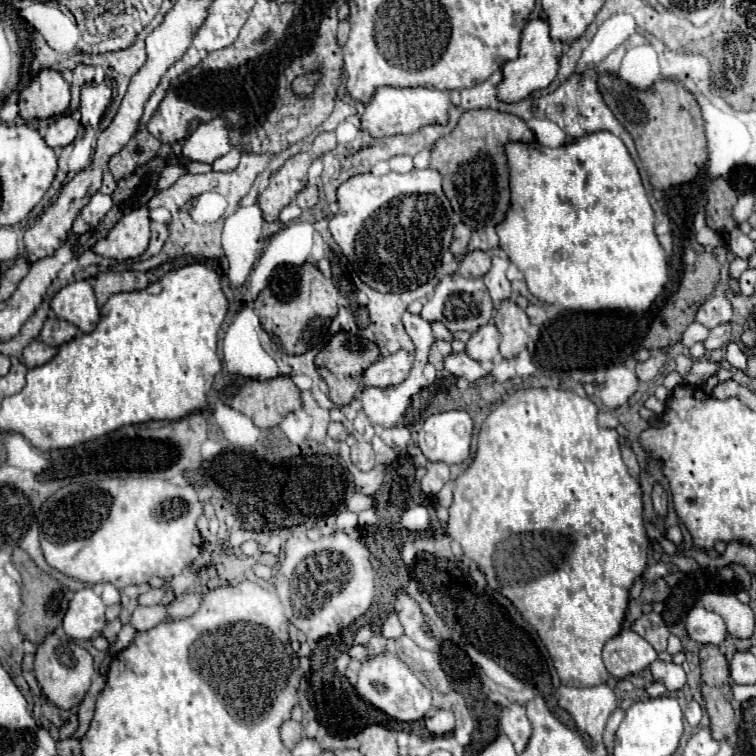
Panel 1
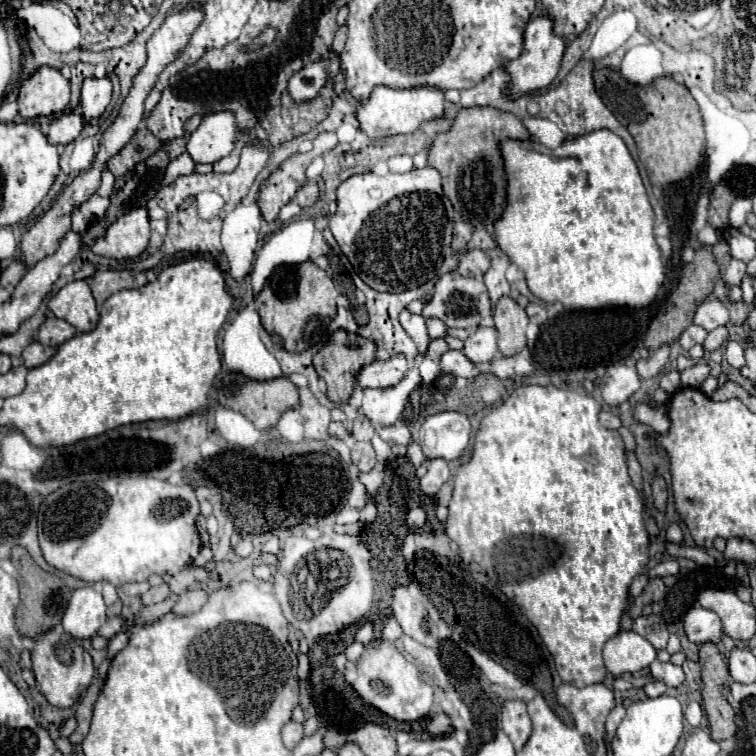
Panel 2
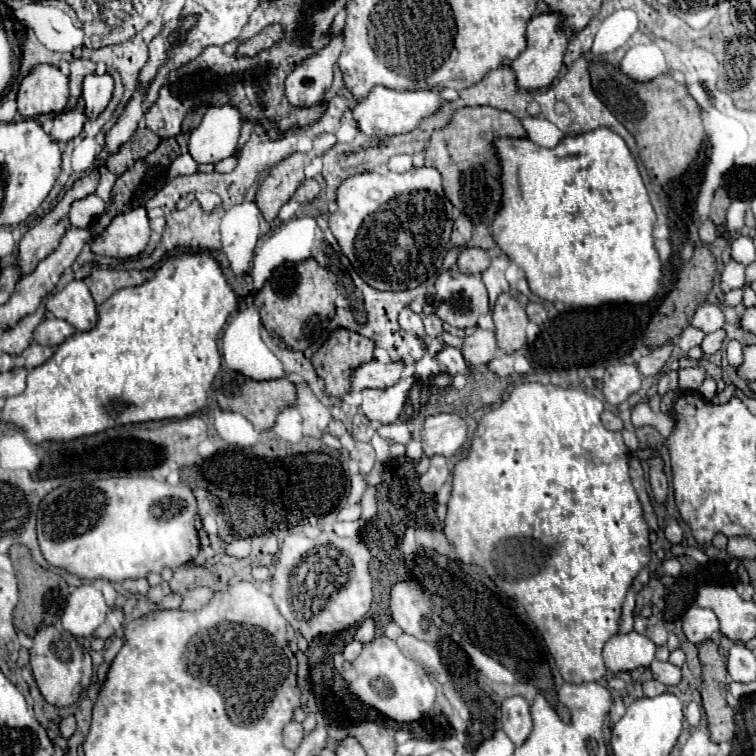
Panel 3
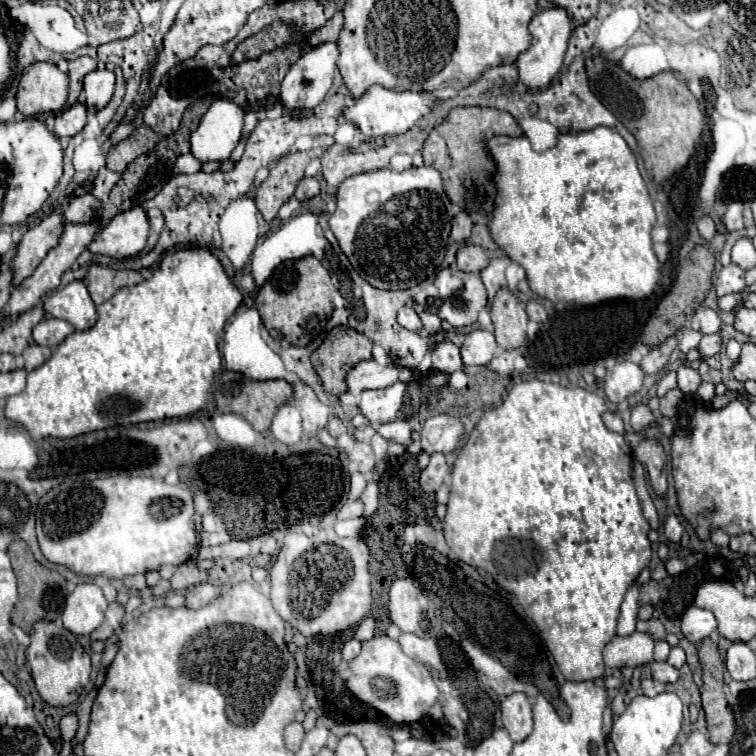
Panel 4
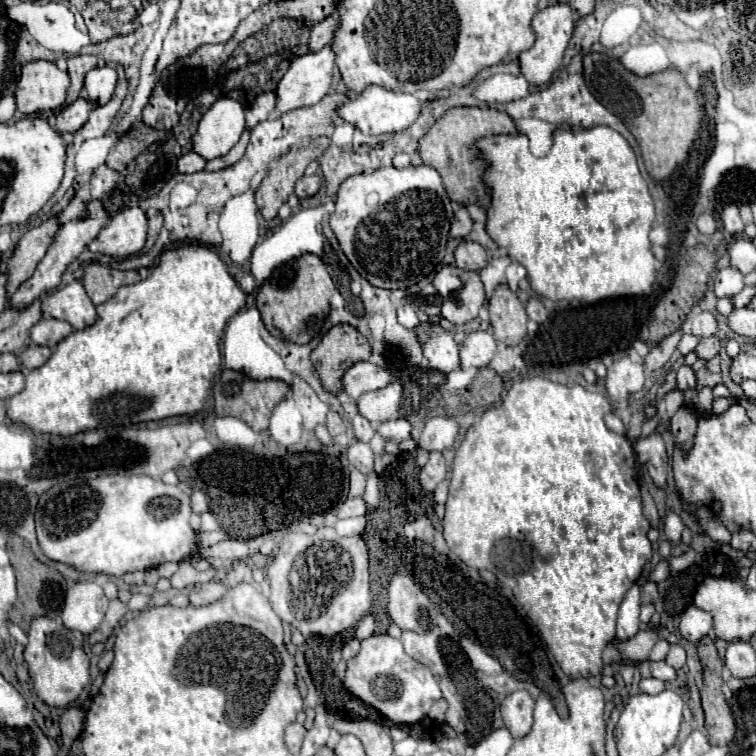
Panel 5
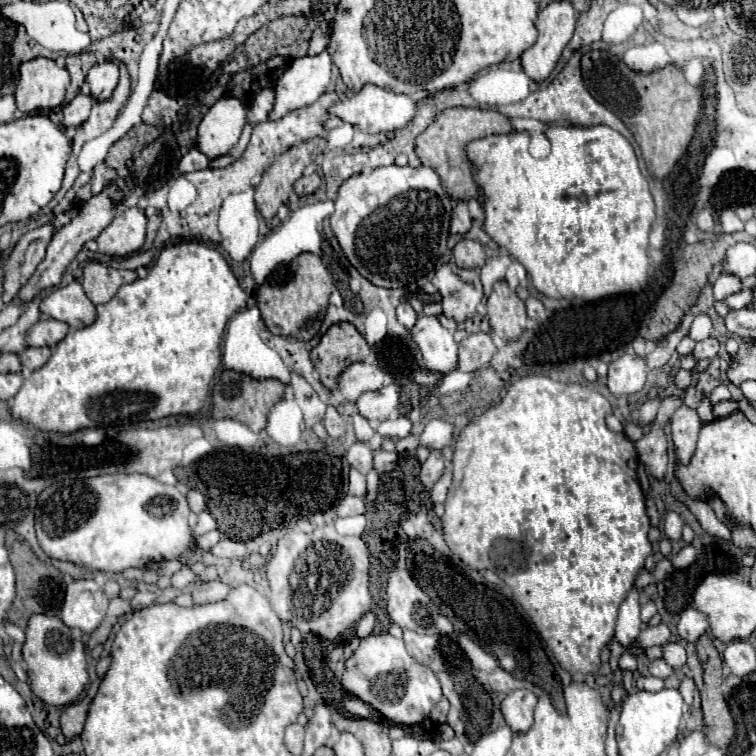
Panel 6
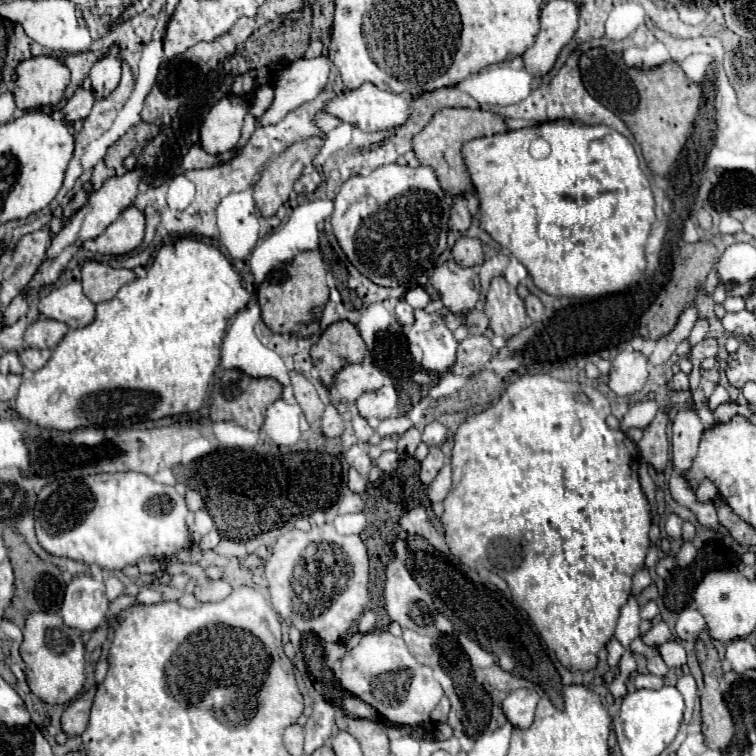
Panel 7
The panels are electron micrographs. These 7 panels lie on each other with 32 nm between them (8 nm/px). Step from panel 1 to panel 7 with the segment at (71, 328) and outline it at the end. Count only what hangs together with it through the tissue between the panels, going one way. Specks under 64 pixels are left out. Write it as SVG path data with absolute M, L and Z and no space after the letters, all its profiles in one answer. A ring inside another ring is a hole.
M38 318L24 334L24 342L28 348L56 348L60 340L66 336L68 326L58 320Z

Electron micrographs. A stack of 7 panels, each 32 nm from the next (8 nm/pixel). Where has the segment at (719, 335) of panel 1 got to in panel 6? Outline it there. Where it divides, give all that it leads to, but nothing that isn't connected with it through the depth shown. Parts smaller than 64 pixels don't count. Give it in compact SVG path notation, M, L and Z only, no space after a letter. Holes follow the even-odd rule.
M706 338L702 342L696 344L696 348L692 350L692 356L694 360L702 360L702 358L716 358L718 354L718 340L716 338Z

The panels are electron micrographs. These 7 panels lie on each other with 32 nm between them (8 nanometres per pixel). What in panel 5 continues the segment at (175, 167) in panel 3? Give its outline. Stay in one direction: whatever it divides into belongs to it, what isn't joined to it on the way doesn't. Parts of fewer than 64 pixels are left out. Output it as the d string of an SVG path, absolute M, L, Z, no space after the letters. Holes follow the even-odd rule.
M190 150L178 160L178 172L180 174L190 174L190 172L200 172L206 166L206 158L202 158L198 152Z

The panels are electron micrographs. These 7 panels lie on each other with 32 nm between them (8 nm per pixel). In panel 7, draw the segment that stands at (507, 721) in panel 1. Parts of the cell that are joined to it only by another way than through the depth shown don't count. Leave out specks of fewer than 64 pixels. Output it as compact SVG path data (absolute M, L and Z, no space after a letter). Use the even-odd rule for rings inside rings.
M520 688L520 690L514 690L508 694L508 698L502 702L502 708L512 726L528 728L534 720L534 710L536 710L538 700L540 700L538 692Z

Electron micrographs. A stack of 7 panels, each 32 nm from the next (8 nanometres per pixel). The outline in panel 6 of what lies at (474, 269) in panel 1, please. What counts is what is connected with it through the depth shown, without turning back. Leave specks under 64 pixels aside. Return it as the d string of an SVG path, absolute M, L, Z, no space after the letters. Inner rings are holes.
M462 238L454 250L454 260L460 268L478 268L486 262L486 254L484 254L484 248L480 242L476 240L470 240L470 238Z

